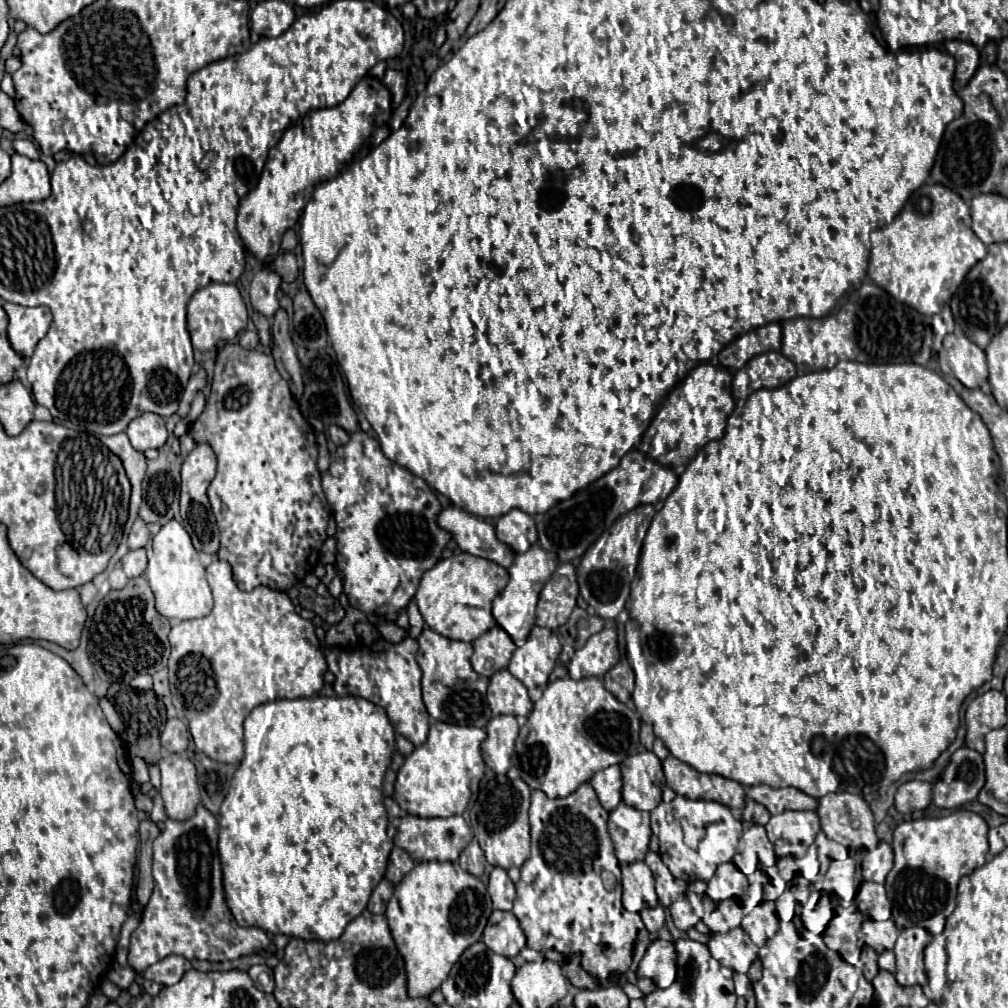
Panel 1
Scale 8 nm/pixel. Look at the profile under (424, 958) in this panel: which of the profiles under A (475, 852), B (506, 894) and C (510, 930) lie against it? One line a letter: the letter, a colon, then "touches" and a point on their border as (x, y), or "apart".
A: touches (468, 871)
B: touches (489, 895)
C: touches (486, 924)

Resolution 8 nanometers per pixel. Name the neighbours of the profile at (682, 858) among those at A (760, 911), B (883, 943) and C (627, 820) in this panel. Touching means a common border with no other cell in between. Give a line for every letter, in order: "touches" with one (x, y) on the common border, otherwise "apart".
A: apart
B: apart
C: touches (650, 823)

